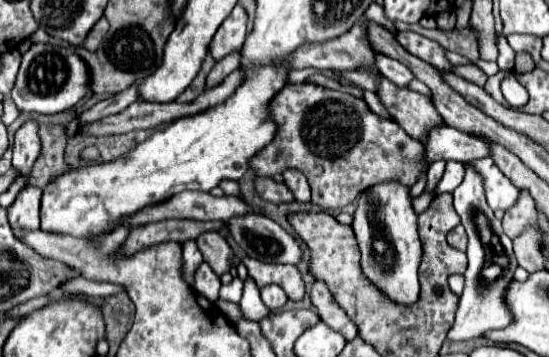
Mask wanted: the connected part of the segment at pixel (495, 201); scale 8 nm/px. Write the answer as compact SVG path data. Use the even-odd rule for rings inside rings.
M480 158L472 162L464 162L466 168L474 168L482 180L484 180L484 190L486 190L486 200L492 210L508 210L516 198L518 190L508 182L508 178L500 172L500 168L494 164L492 158Z

